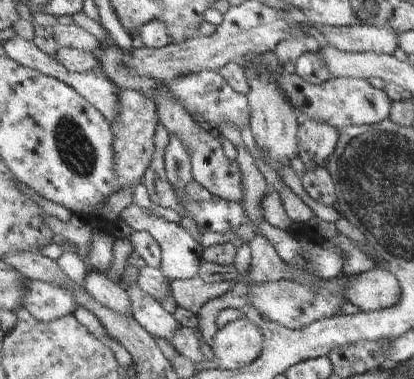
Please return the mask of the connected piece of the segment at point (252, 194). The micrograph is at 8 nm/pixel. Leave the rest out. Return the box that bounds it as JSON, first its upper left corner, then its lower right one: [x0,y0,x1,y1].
[220,123,272,223]

